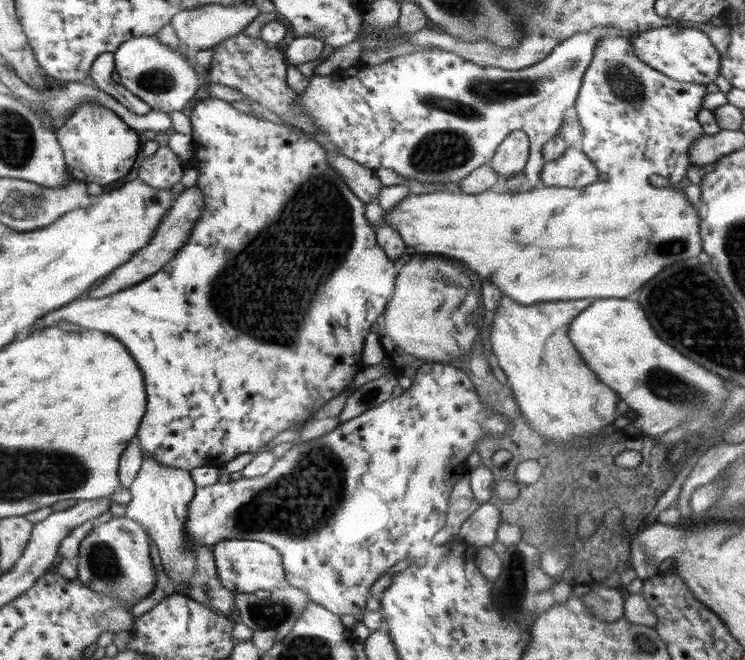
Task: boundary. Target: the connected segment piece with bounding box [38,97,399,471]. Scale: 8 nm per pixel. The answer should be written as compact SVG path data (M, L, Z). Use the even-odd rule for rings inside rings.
M214 97L205 98L196 104L189 119L192 125L191 136L196 145L191 164L194 164L199 172L195 186L204 194L205 207L186 244L158 273L142 282L104 298L78 298L57 311L45 314L38 322L40 328L48 328L56 326L60 320L66 320L81 328L110 334L126 347L142 371L147 394L146 410L137 432L143 460L153 458L158 464L168 468L186 471L204 465L220 468L221 464L226 464L239 454L258 453L259 449L267 445L278 433L310 422L320 408L340 395L363 368L362 349L365 338L378 316L385 314L386 305L393 297L395 278L399 272L394 261L378 246L376 227L364 216L365 203L328 164L328 153L318 137L310 136L294 126L280 125L268 119L242 113L229 102Z

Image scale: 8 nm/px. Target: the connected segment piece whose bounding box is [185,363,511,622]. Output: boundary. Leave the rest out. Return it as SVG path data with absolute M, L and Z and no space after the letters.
M424 363L417 370L417 375L414 376L414 380L412 381L411 386L408 389L404 389L402 394L398 397L390 397L388 400L382 402L380 406L376 408L370 408L366 412L360 414L360 416L356 416L356 418L352 418L347 420L346 422L340 423L332 432L327 432L324 436L320 436L318 438L313 438L312 440L297 440L296 445L291 449L286 451L284 455L275 460L273 467L270 469L268 473L264 476L256 477L256 478L246 478L242 477L242 480L236 480L226 482L226 484L221 484L217 482L216 484L212 484L211 486L206 486L204 488L196 488L196 494L194 498L192 498L192 502L188 504L188 517L186 519L185 531L186 537L188 537L188 541L190 543L194 543L194 545L206 545L208 547L216 545L218 542L222 540L258 540L259 542L270 544L270 547L274 548L274 550L280 553L280 556L283 560L283 567L285 568L285 580L286 584L289 586L295 586L300 588L305 592L305 595L309 598L310 601L314 601L318 603L322 608L326 608L329 612L338 615L352 615L354 618L358 620L358 622L364 619L364 614L367 612L366 608L366 600L371 596L370 587L382 574L386 574L389 568L392 568L394 564L398 564L400 560L404 560L404 558L409 558L410 548L413 547L414 544L420 544L420 542L430 542L434 539L434 536L438 535L441 528L446 524L447 519L447 509L449 506L449 496L452 494L452 490L456 485L456 482L460 476L463 476L466 473L466 468L468 468L467 460L468 456L472 454L473 450L475 450L475 444L478 440L482 440L482 438L489 436L500 437L500 434L508 434L511 429L511 422L501 413L495 411L492 407L487 407L478 396L476 392L474 383L468 378L468 375L460 368L456 368L450 364L444 363Z

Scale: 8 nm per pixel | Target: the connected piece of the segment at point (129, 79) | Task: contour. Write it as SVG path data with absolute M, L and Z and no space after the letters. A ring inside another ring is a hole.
M154 36L130 38L113 53L115 70L120 76L120 84L139 96L152 109L162 112L181 111L202 81L191 57L188 59Z

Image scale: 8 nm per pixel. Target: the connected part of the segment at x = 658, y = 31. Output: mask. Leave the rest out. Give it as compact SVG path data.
M675 24L651 29L630 37L634 56L650 68L678 82L693 82L707 86L715 80L721 70L718 49L700 29L693 25Z

